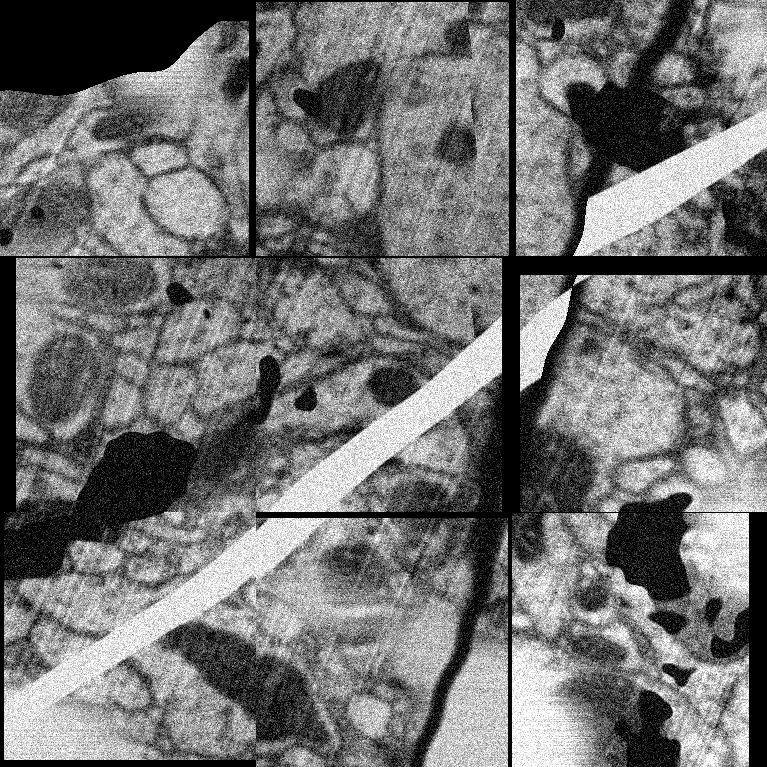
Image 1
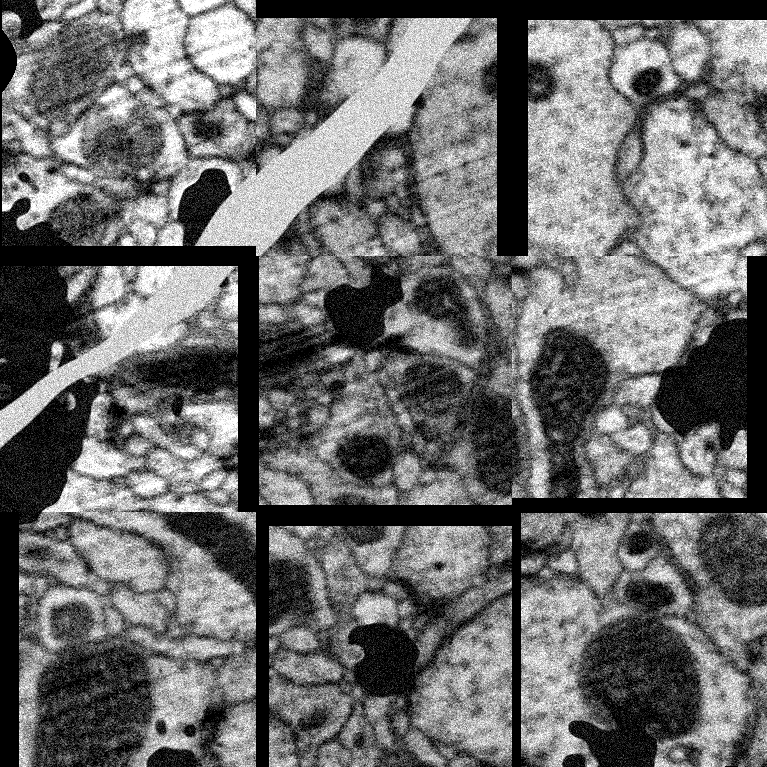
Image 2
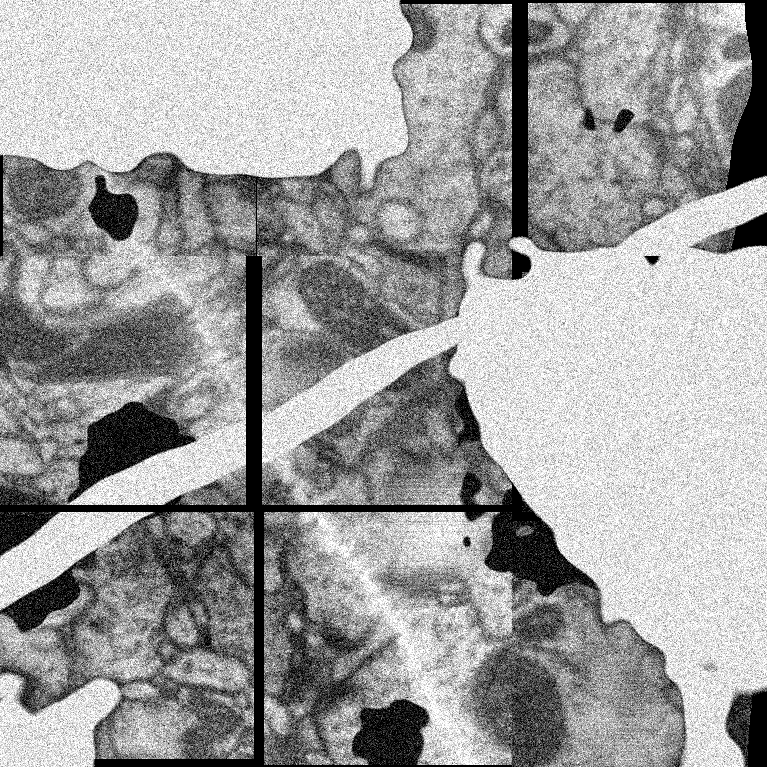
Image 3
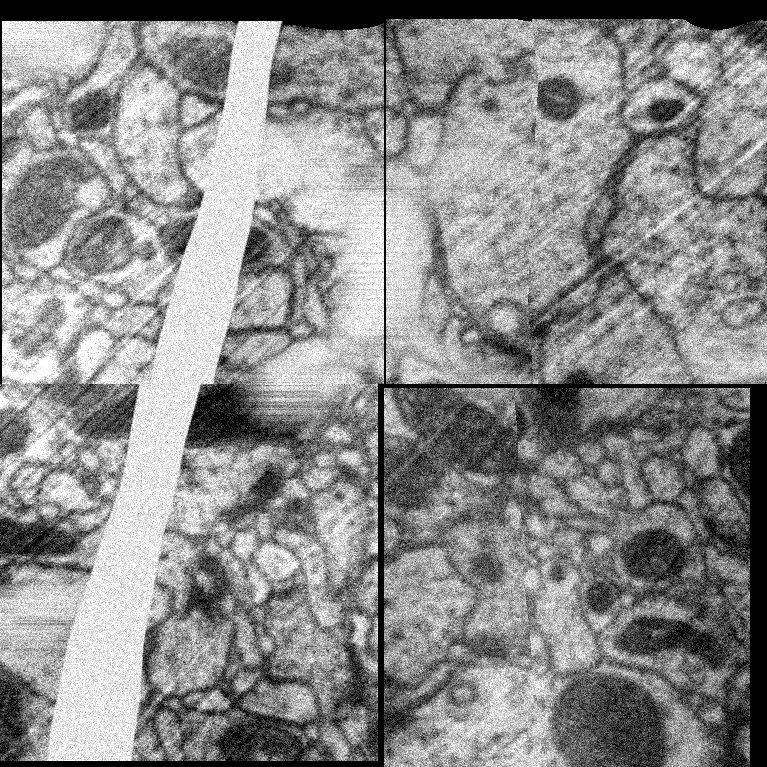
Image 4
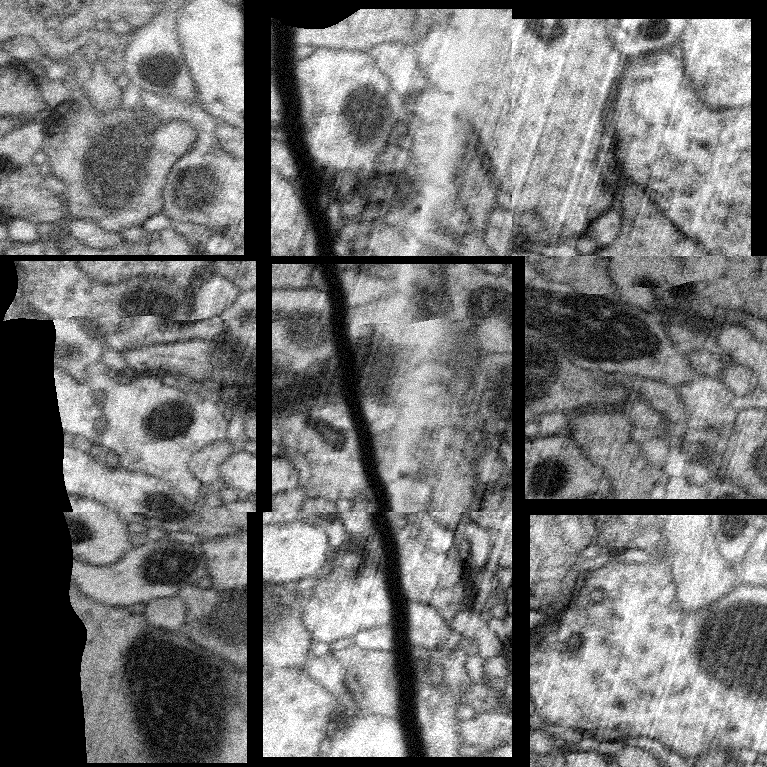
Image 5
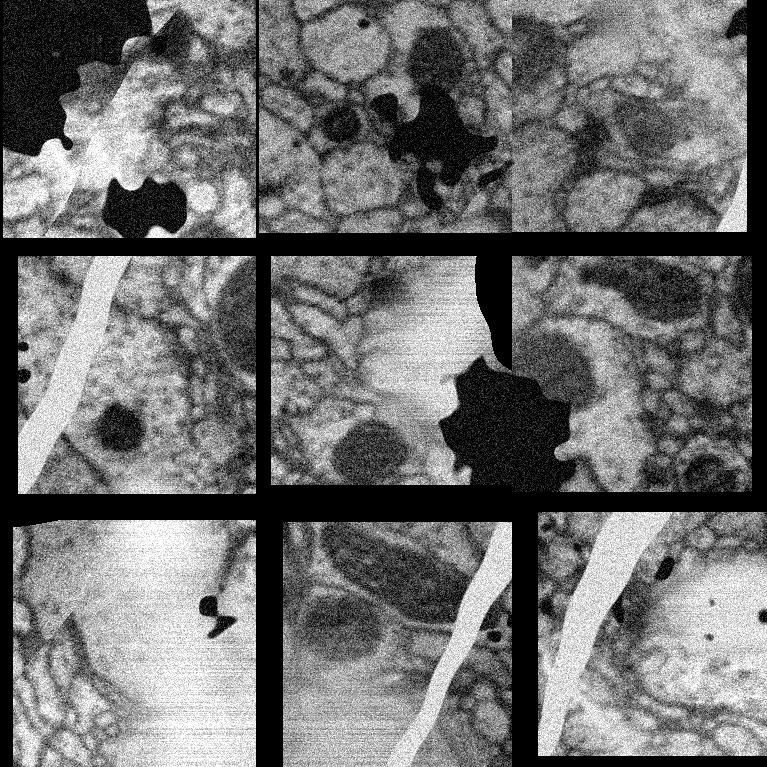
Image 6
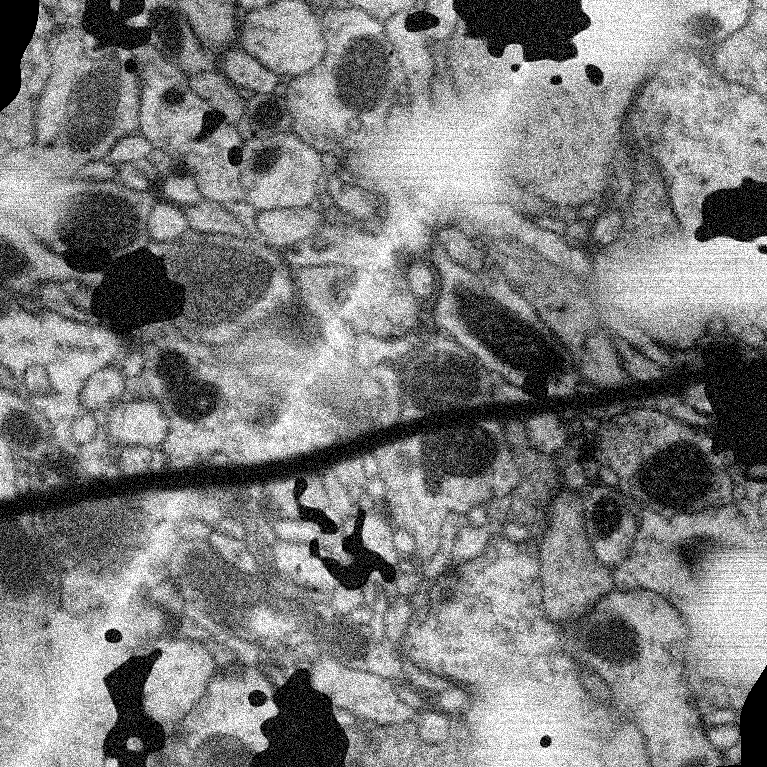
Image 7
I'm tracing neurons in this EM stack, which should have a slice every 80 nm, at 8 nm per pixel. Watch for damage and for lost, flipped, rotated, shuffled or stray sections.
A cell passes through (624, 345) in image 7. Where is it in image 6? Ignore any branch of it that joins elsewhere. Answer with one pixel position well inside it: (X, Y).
(343, 336)

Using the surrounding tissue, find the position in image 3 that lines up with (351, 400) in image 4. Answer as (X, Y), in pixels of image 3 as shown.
(225, 308)

